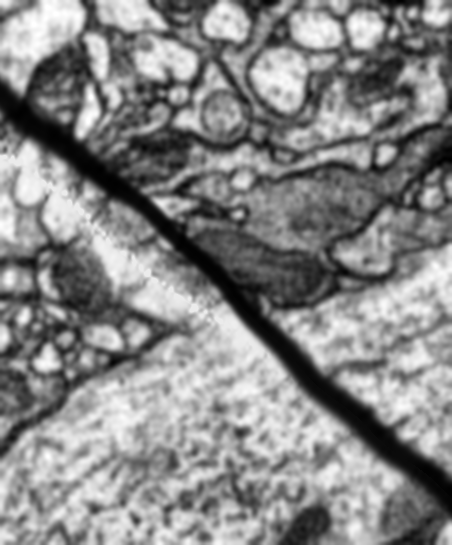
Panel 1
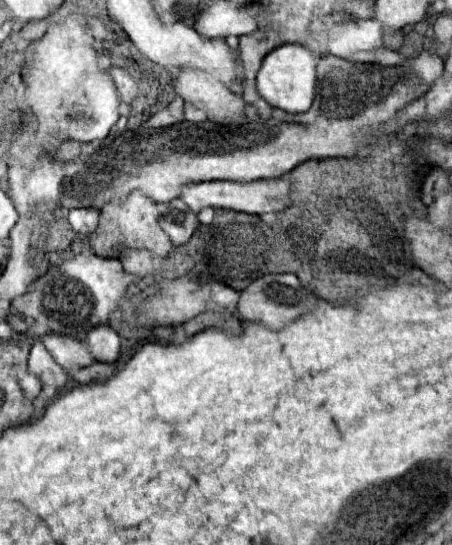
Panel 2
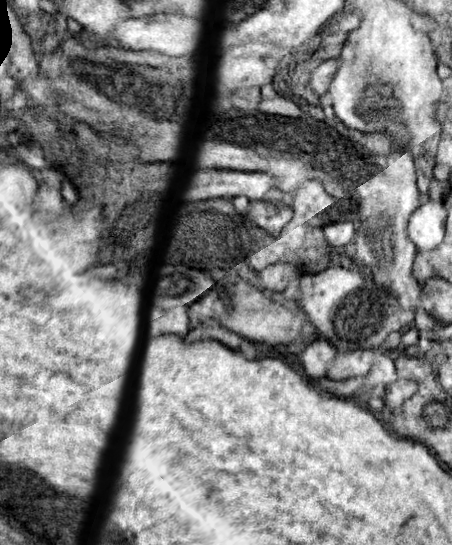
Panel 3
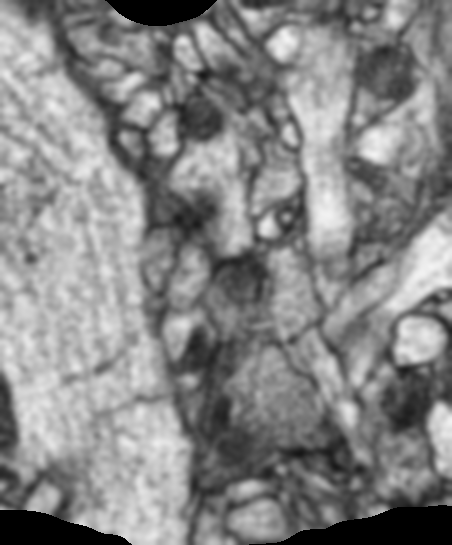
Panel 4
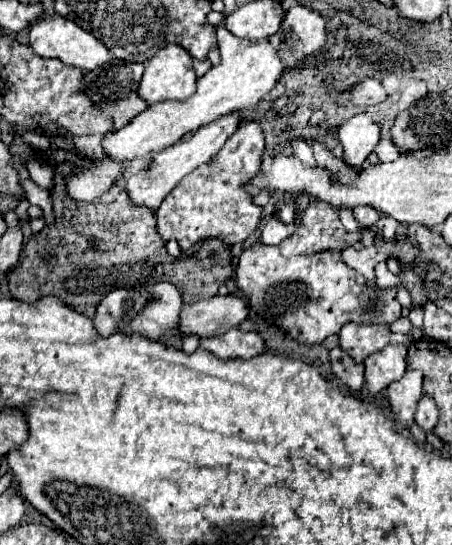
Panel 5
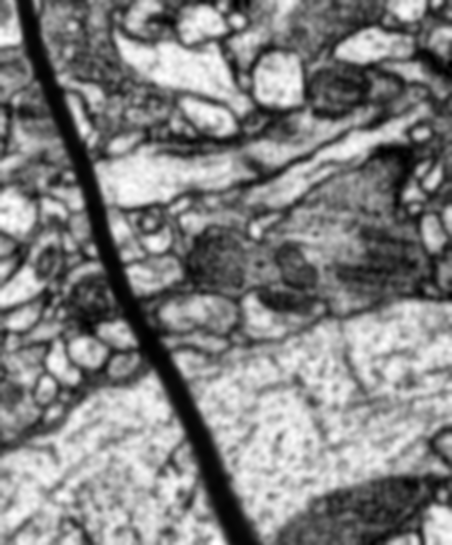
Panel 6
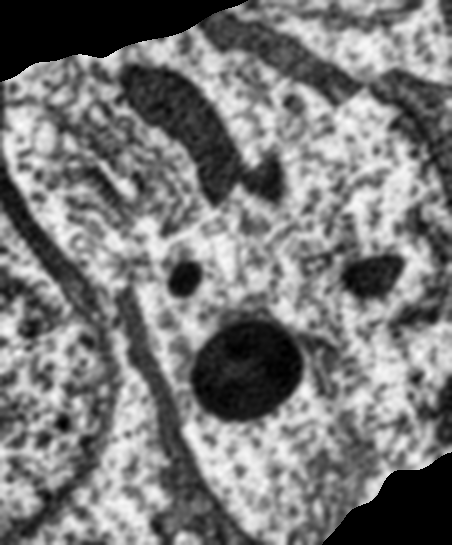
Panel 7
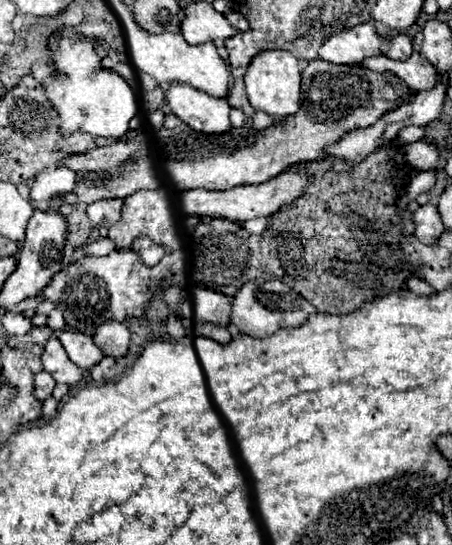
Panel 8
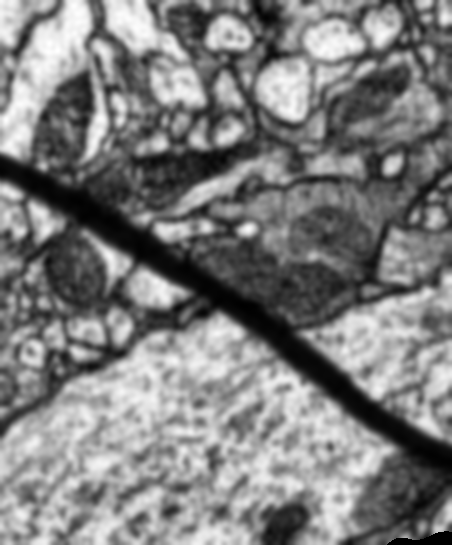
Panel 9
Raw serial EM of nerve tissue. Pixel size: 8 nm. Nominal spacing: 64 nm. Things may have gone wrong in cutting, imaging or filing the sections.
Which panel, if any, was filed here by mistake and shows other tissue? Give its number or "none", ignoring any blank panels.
7

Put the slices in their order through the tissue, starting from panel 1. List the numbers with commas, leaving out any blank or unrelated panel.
1, 9, 3, 2, 8, 6, 4, 5

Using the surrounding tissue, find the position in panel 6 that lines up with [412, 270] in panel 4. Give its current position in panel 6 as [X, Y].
[201, 92]

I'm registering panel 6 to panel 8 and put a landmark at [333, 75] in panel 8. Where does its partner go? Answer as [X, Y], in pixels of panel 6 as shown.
[339, 73]

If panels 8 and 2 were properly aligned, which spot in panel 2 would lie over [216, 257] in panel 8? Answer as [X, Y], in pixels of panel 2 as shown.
[235, 250]

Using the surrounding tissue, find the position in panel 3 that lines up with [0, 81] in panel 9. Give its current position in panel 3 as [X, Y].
[447, 55]

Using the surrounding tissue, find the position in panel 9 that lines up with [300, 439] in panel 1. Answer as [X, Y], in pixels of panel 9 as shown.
[284, 431]

